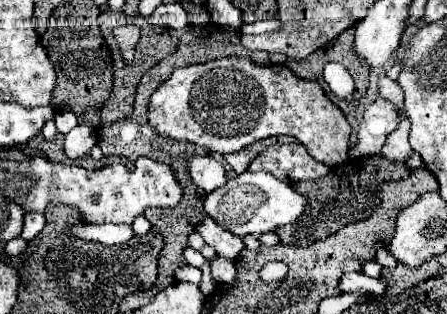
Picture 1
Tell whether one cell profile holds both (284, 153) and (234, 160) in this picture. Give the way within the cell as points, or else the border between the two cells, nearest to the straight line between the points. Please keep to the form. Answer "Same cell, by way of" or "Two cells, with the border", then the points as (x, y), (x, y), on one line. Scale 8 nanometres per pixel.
Two cells, with the border (247, 171), (249, 164), (261, 152), (263, 152), (263, 150), (266, 149), (266, 147), (279, 144), (290, 144), (295, 143), (296, 141)

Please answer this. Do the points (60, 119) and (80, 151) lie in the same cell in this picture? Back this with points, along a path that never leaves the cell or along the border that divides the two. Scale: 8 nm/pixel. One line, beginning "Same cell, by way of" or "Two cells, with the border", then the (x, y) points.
Two cells, with the border (64, 135), (68, 134), (71, 130), (73, 130), (73, 128), (75, 128), (75, 126), (78, 126), (78, 124)

